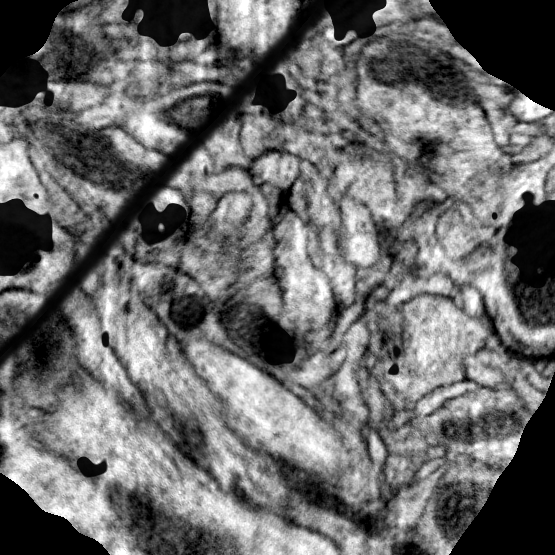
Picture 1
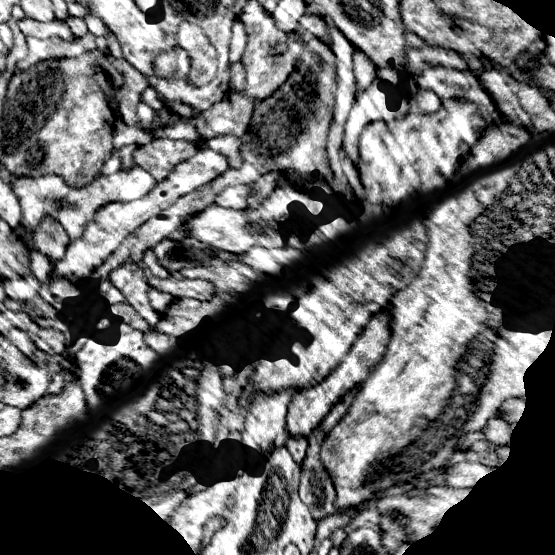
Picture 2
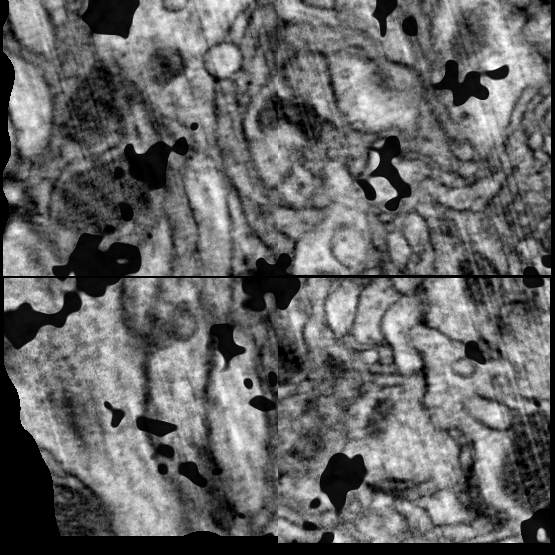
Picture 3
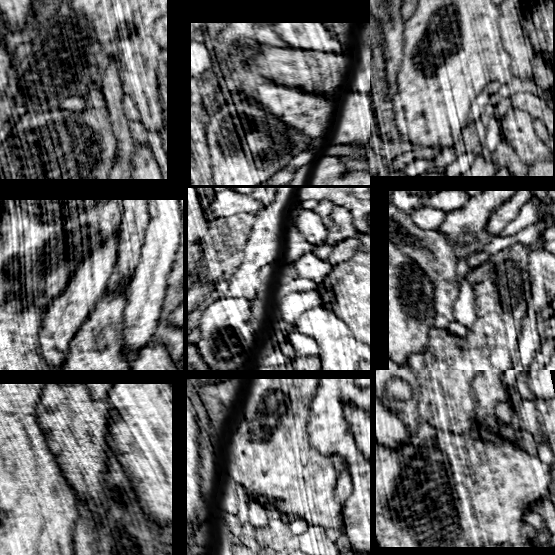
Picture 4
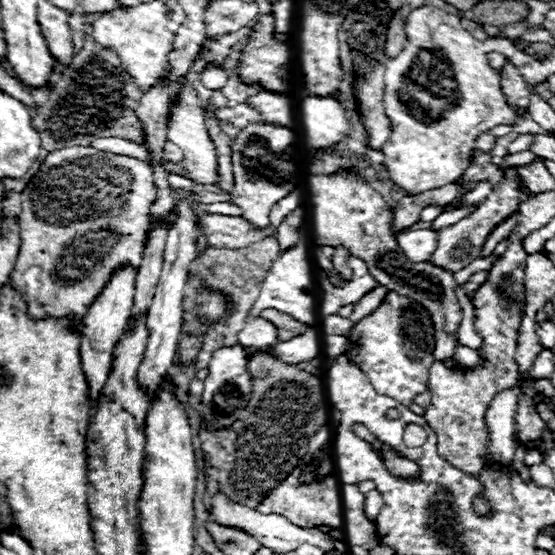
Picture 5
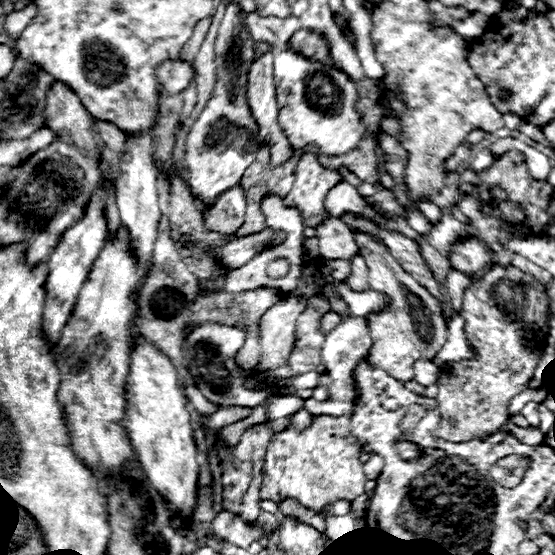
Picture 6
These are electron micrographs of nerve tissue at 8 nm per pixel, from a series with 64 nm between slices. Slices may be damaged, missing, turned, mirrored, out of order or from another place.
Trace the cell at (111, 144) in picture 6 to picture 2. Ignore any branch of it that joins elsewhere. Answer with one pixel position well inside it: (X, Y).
(297, 447)

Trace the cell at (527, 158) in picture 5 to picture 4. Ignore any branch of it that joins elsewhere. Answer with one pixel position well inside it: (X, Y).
(494, 128)

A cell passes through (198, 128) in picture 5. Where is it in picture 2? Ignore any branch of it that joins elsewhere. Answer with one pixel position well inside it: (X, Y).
(259, 519)

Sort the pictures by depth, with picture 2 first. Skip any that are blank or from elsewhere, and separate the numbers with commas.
2, 1, 6, 3, 4, 5

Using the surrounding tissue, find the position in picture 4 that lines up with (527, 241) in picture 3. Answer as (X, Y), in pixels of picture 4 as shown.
(474, 267)

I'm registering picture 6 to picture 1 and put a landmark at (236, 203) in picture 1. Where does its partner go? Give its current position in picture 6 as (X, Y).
(277, 238)

